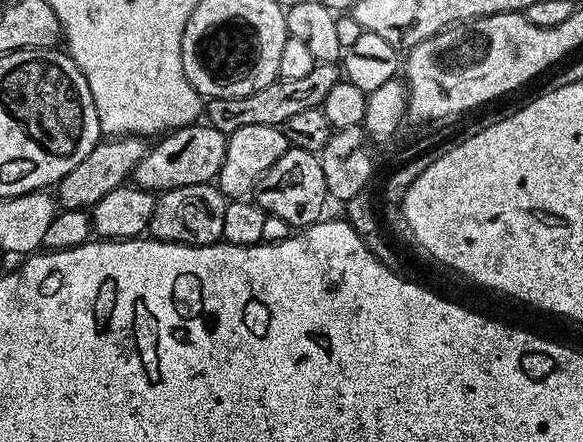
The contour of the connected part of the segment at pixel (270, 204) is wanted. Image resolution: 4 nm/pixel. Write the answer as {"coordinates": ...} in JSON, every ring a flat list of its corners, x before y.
{"coordinates":[[293,146,284,154,284,158,280,158,280,162,276,162,276,166,263,174,256,189,256,203,267,214,284,218,284,222,288,222,294,230,317,224,323,219,322,207,326,202,328,203,327,188,319,157,313,152]]}

